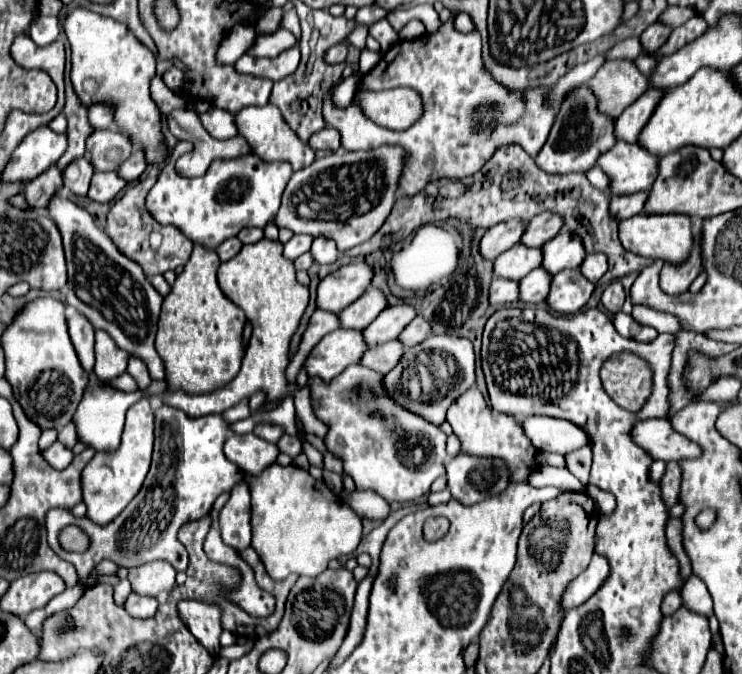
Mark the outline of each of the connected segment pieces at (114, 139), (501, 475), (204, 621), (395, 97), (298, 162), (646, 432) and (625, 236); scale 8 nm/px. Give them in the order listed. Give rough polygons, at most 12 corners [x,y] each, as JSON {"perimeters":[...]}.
{"perimeters":[[[99,129],[87,139],[97,171],[117,171],[131,155],[129,135]],[[459,453],[445,463],[465,505],[509,485],[503,459]],[[181,601],[179,617],[197,641],[219,655],[221,609]],[[411,87],[361,91],[365,115],[377,125],[403,131],[423,115]],[[243,107],[239,135],[265,161],[309,167],[315,151],[287,125],[273,127],[273,107]],[[667,419],[637,423],[633,439],[661,461],[701,457]],[[687,215],[619,221],[621,245],[681,263],[693,247]]]}

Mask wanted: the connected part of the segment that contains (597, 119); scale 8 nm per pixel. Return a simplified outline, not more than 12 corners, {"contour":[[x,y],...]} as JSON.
{"contour":[[589,85],[571,89],[535,163],[585,173],[617,143]]}

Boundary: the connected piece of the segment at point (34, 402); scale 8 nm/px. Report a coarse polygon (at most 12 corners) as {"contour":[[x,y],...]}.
{"contour":[[27,303],[3,331],[25,415],[61,431],[89,383],[65,303]]}

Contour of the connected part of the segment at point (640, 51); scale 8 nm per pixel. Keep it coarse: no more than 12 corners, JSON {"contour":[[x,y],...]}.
{"contour":[[639,37],[617,43],[609,59],[637,59],[647,55]]}

